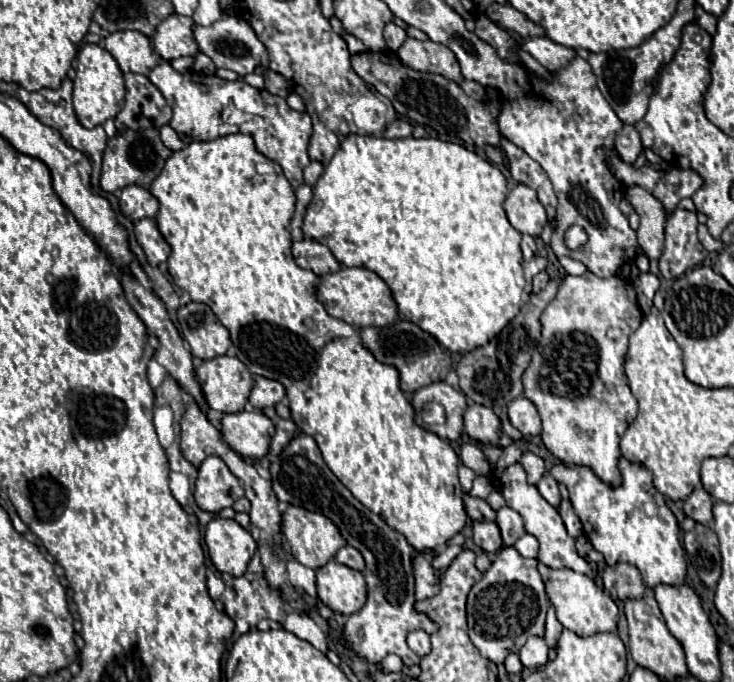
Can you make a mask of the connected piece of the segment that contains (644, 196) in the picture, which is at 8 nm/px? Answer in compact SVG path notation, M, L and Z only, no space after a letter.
M640 186L628 188L626 198L640 216L640 228L636 230L638 244L642 246L642 250L650 260L658 260L664 246L664 222L666 222L664 204Z

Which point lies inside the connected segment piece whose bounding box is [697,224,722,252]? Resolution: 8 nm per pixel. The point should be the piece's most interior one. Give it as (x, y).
(710, 244)

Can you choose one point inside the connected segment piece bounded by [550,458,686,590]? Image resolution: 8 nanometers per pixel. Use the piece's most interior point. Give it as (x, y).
(631, 523)

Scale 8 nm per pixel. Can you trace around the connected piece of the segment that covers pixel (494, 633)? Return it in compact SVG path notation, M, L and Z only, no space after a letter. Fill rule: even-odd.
M502 548L496 560L484 572L482 580L476 582L468 594L468 634L476 640L480 654L490 660L504 660L508 652L518 652L526 636L544 632L544 620L548 610L548 598L544 582L538 572L536 558L522 558L516 548ZM522 636L522 638L518 638ZM498 652L502 652L498 656Z

